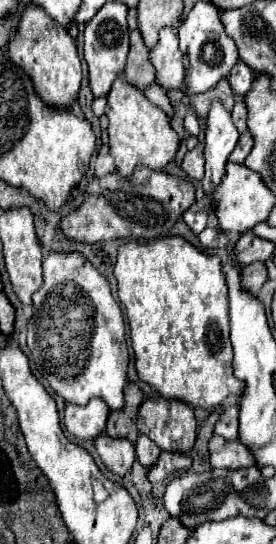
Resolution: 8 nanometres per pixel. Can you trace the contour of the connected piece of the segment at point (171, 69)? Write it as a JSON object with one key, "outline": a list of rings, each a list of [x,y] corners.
{"outline":[[[174,28],[160,30],[160,40],[154,50],[150,50],[150,62],[156,68],[156,82],[166,90],[178,90],[186,94],[186,66],[184,54],[178,48],[178,32]]]}

